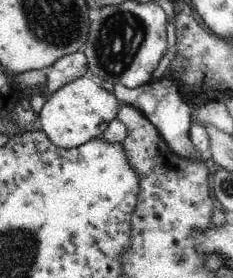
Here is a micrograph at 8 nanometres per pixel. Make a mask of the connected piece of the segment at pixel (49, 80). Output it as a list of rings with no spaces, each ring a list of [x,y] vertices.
[[[82,50],[60,58],[54,66],[46,69],[46,91],[56,93],[66,83],[81,78],[86,74],[87,63],[87,57]]]

